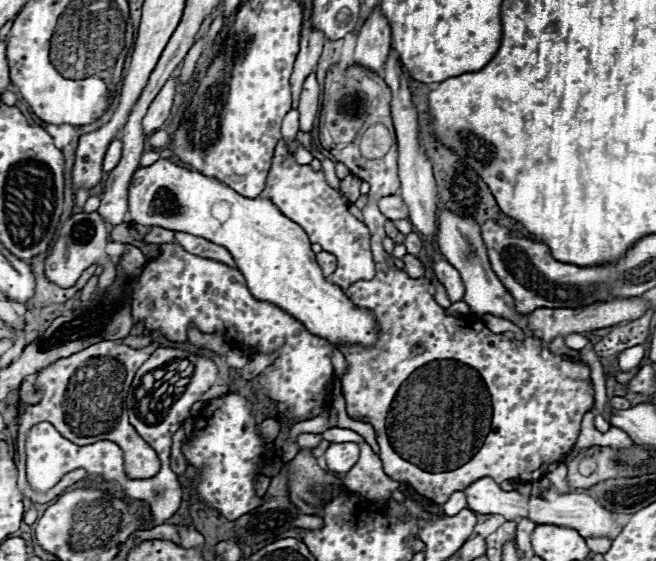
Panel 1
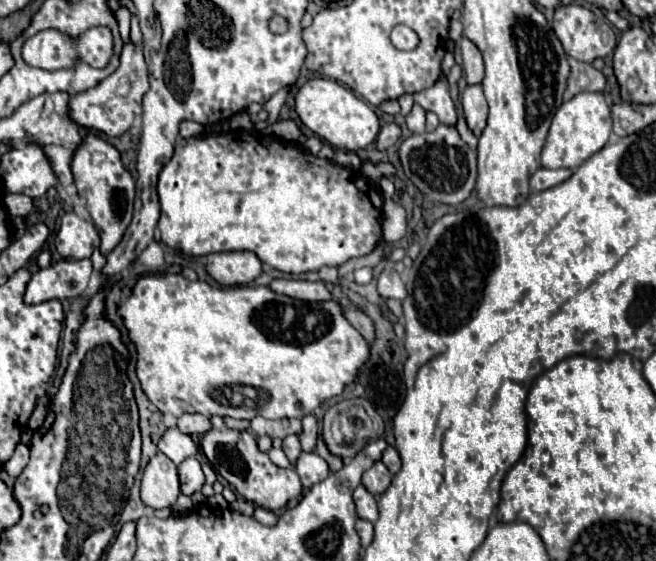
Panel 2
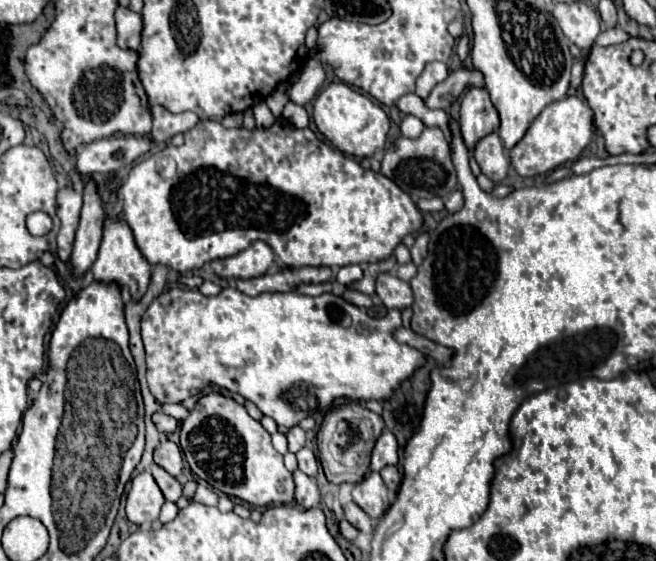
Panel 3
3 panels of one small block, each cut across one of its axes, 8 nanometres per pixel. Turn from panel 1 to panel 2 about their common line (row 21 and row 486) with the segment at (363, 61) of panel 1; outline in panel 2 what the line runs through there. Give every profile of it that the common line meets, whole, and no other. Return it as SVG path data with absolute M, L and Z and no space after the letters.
M380 460L374 462L372 468L368 468L368 470L364 472L364 476L362 476L362 484L364 484L374 496L380 496L380 494L388 488L390 480L392 480L392 474L390 474L390 470L384 466L384 462L380 462Z

